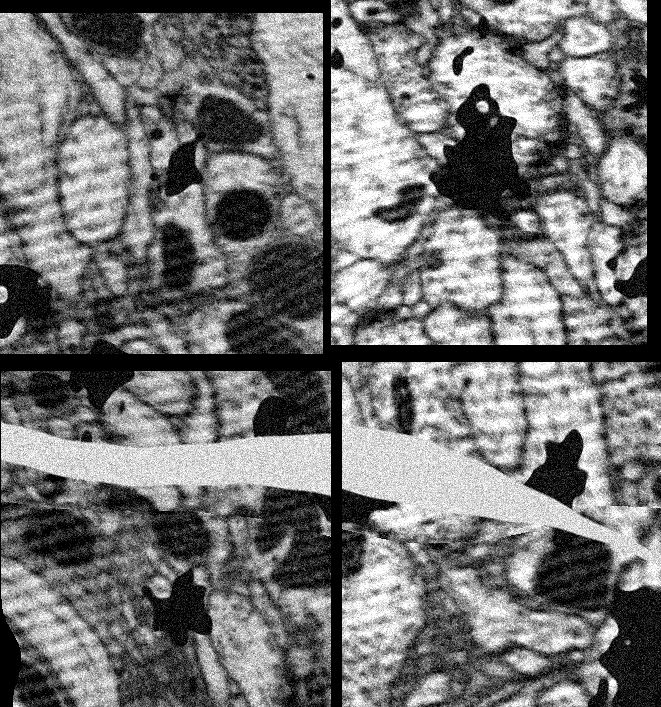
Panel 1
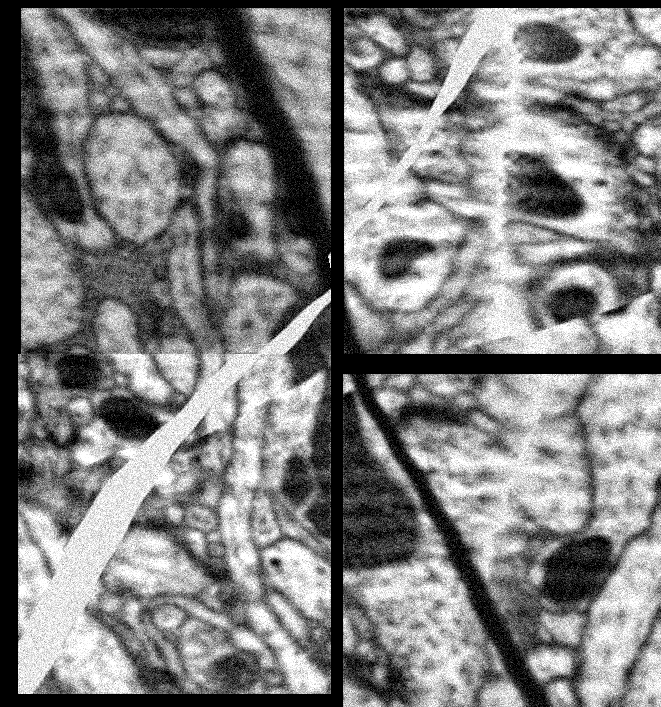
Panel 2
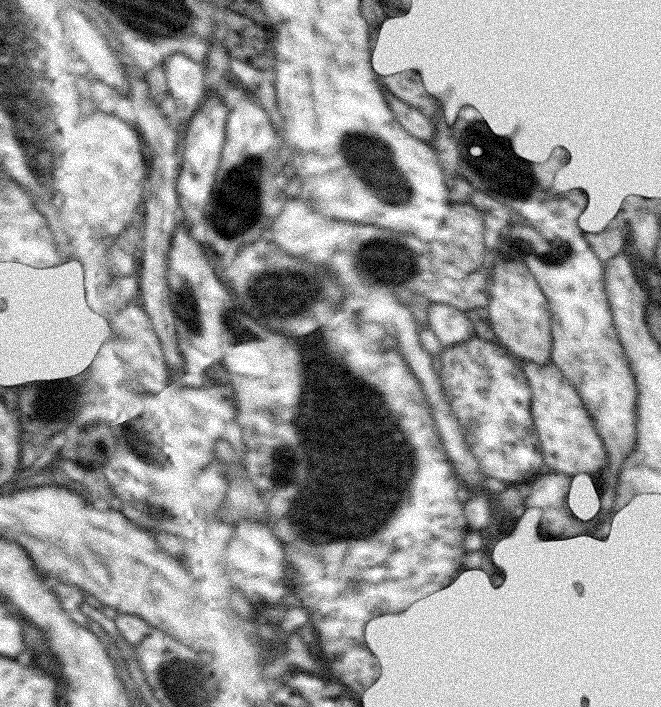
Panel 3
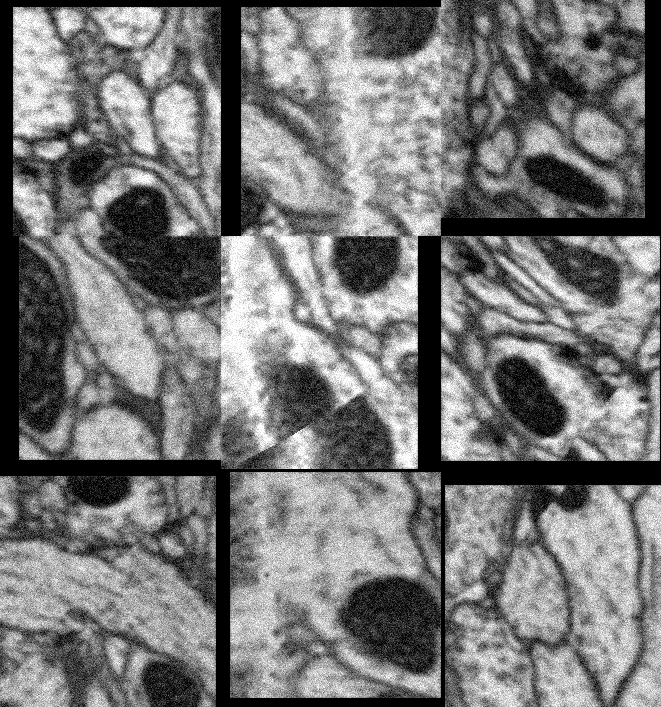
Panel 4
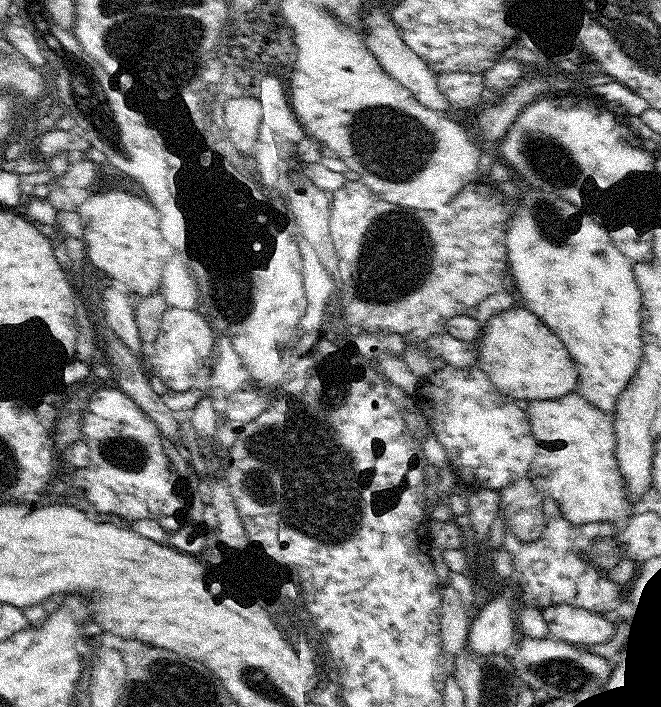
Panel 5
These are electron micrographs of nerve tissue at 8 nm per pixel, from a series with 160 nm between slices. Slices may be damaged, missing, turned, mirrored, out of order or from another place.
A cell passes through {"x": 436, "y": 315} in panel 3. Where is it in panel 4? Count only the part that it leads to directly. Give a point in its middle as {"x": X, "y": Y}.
{"x": 403, "y": 340}

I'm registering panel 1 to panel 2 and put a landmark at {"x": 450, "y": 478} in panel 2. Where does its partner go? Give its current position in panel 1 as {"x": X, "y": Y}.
{"x": 421, "y": 396}

